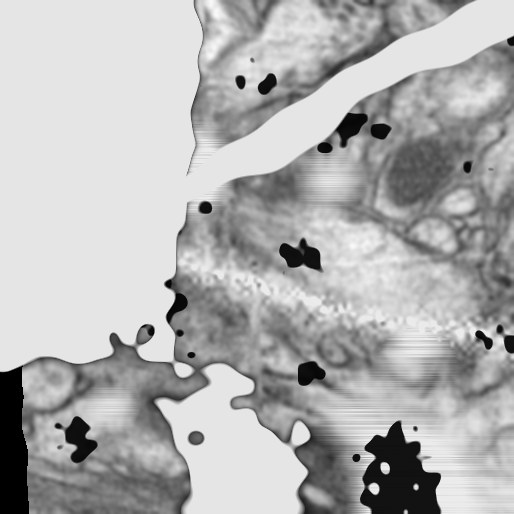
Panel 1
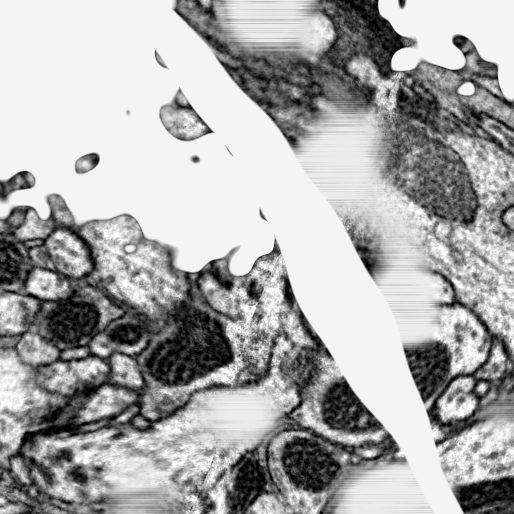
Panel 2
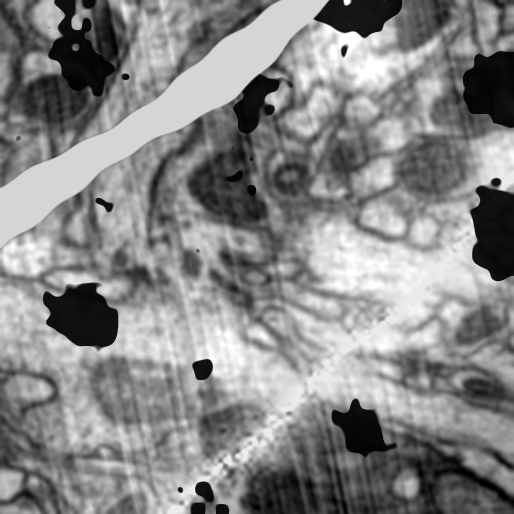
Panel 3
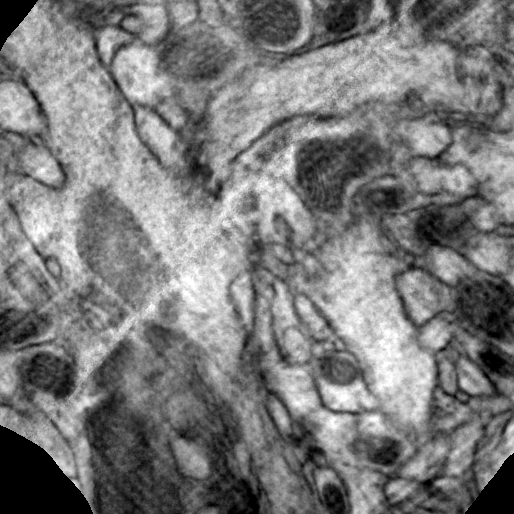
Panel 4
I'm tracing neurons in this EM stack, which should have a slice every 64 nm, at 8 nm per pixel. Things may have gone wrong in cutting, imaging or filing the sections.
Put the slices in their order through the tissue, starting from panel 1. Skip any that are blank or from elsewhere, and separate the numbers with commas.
1, 2, 4, 3

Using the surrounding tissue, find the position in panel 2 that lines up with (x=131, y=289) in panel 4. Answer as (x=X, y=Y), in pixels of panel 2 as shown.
(x=398, y=134)

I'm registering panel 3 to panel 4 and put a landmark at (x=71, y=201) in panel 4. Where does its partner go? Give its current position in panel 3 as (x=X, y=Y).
(x=71, y=394)

